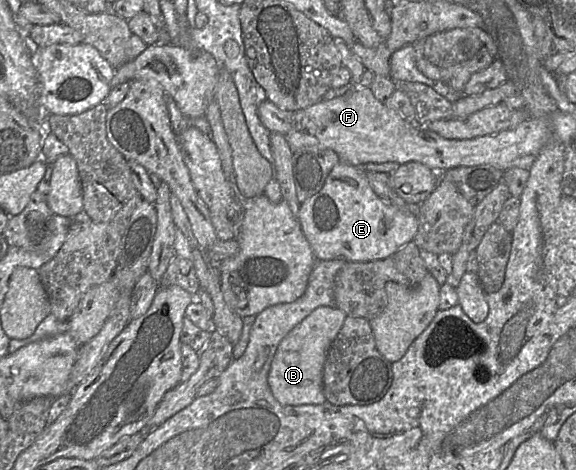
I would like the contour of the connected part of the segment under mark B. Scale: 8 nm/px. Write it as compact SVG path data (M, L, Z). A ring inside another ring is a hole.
M321 306L296 325L281 341L271 363L268 384L282 405L323 404L323 369L328 350L347 317L336 306Z

